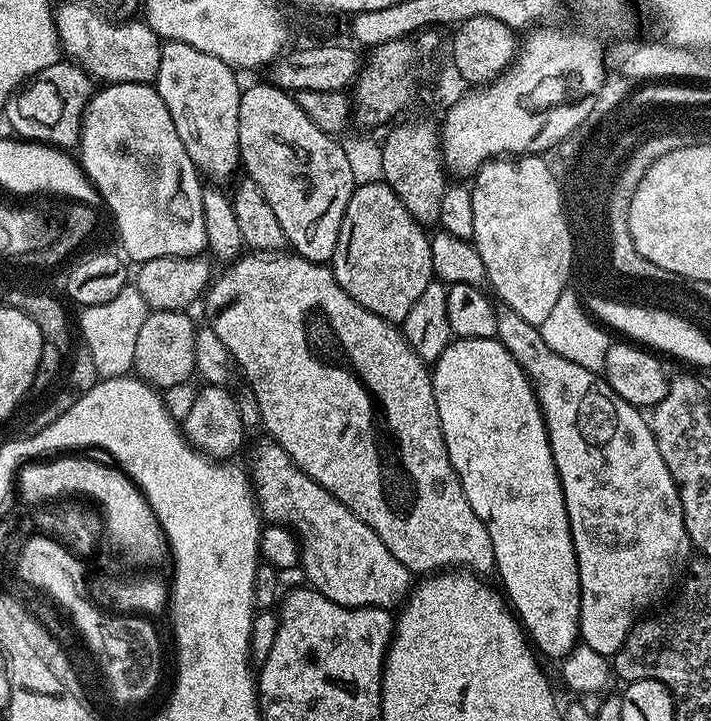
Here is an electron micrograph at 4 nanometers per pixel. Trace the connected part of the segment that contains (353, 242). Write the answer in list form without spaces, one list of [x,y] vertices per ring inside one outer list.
[[[360,182],[353,188],[350,202],[346,202],[330,267],[334,278],[338,278],[338,286],[358,306],[366,306],[370,314],[399,325],[434,279],[430,236],[425,225],[419,224],[410,210],[402,206],[402,198],[388,184]]]

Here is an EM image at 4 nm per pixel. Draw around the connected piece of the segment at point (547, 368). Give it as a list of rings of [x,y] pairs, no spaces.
[[[507,310],[498,315],[495,339],[506,346],[532,381],[544,415],[578,562],[580,640],[598,654],[611,658],[624,645],[637,620],[649,611],[647,608],[662,599],[664,592],[670,591],[672,583],[676,579],[677,583],[689,567],[688,555],[693,555],[694,549],[686,534],[678,486],[670,470],[666,470],[662,454],[658,454],[658,442],[654,442],[652,426],[645,413],[618,398],[601,373],[586,370],[586,366],[578,366],[578,362],[550,350],[537,325]]]

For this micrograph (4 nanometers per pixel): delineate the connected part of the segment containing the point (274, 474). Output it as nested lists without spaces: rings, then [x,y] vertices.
[[[267,442],[252,456],[250,479],[254,485],[254,495],[260,509],[260,515],[268,524],[283,524],[292,529],[300,541],[299,567],[304,568],[304,576],[309,585],[321,592],[330,602],[338,602],[343,608],[387,608],[396,610],[407,601],[413,587],[414,576],[409,572],[390,550],[386,550],[386,542],[366,526],[334,494],[330,494],[317,480],[310,478],[275,442]]]

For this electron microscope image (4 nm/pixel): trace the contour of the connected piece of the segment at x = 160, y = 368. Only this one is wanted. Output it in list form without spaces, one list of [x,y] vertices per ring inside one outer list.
[[[162,310],[149,311],[146,322],[142,322],[142,331],[138,333],[138,342],[134,346],[135,375],[157,390],[167,390],[172,386],[189,383],[196,371],[194,358],[194,338],[197,321],[188,317],[187,311],[175,312]]]

